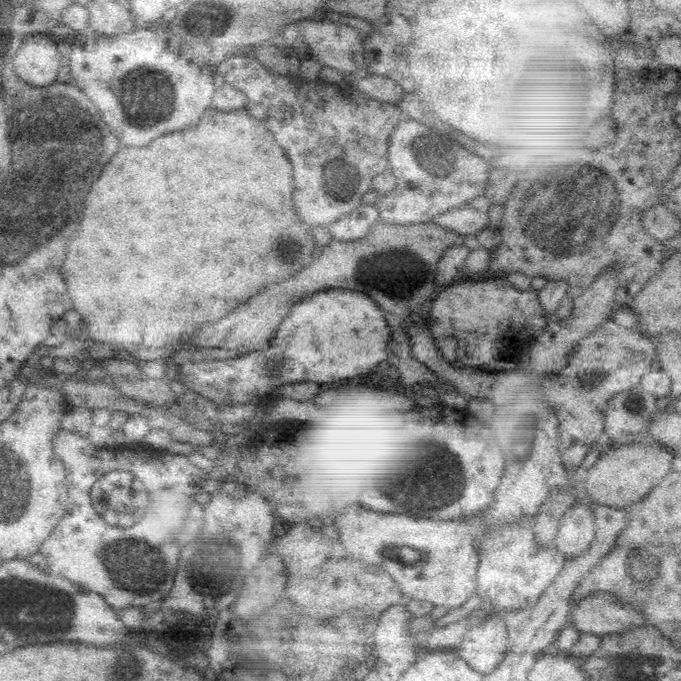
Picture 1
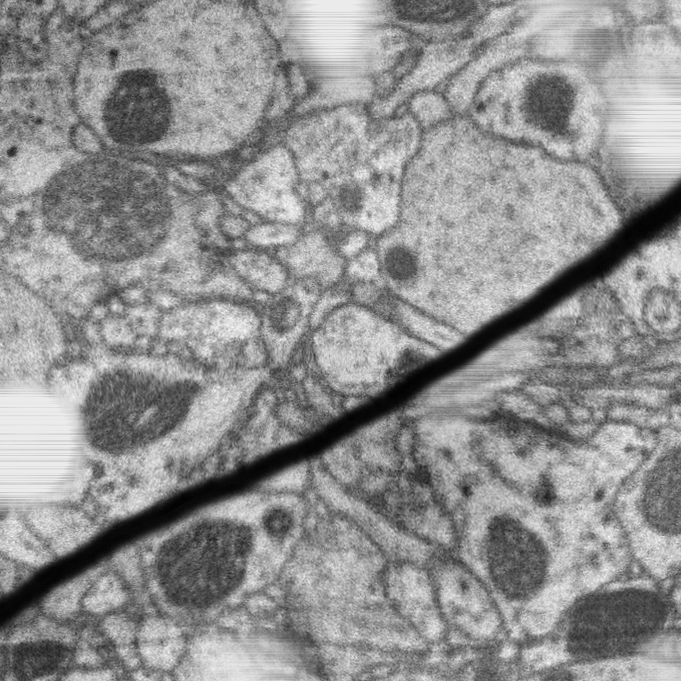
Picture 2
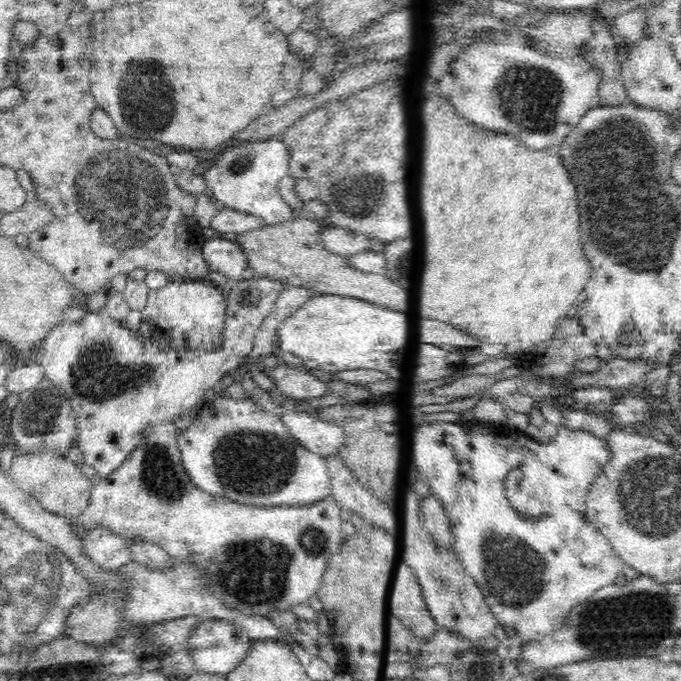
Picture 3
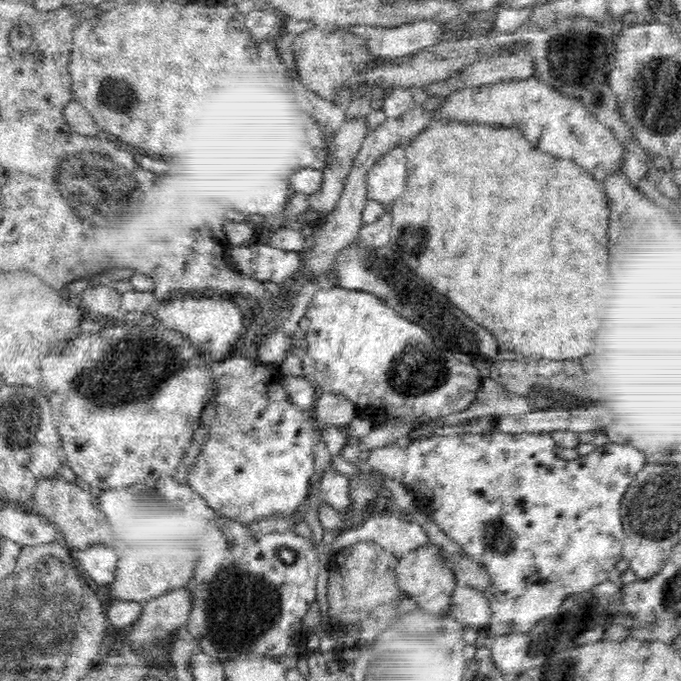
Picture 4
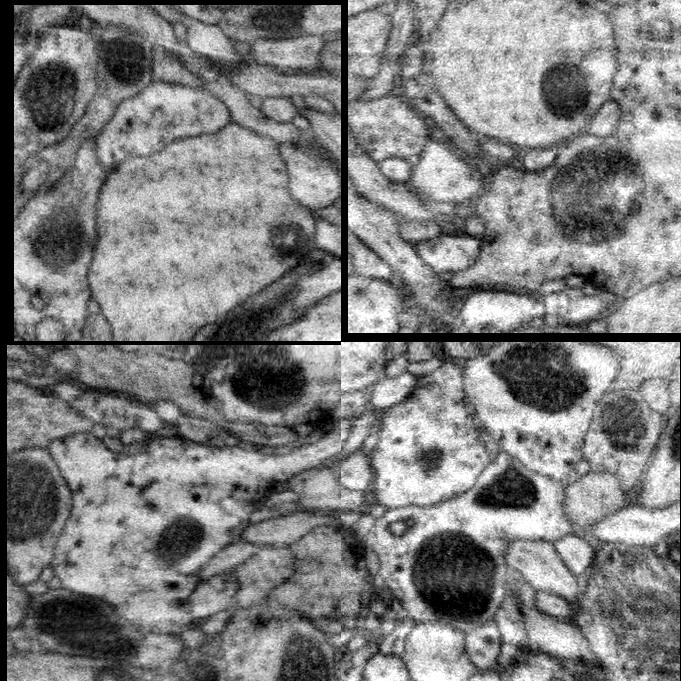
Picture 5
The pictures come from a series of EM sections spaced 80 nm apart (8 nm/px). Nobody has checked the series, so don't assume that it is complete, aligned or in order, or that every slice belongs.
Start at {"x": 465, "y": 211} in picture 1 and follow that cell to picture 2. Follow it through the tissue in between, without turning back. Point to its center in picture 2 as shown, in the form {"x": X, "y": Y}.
{"x": 266, "y": 236}

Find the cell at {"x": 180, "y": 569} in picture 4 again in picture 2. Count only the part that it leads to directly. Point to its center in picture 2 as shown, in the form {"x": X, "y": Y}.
{"x": 62, "y": 601}

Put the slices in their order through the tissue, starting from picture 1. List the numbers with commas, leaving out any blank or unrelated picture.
1, 3, 2, 5, 4

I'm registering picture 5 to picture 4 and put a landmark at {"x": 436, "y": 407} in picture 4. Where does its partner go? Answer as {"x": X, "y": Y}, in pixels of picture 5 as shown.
{"x": 246, "y": 419}

